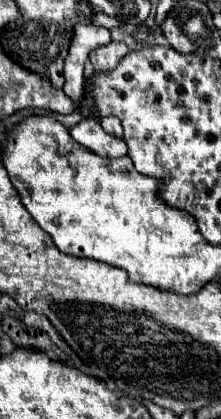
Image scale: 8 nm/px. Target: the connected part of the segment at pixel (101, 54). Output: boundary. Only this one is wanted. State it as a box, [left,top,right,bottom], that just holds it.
[86,42,128,78]

